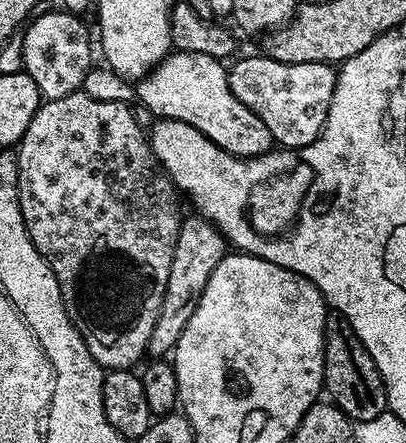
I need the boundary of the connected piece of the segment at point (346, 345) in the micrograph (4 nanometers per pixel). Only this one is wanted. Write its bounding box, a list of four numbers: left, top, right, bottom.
[325,311,389,423]

